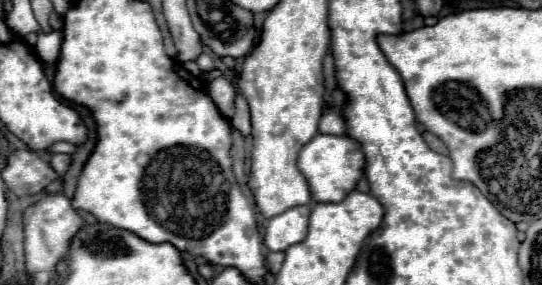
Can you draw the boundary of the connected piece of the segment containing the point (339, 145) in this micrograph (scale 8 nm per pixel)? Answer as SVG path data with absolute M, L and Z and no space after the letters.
M315 135L299 153L297 167L307 177L313 201L317 203L337 203L349 195L365 173L365 153L361 143L349 135Z

